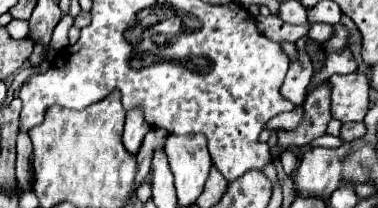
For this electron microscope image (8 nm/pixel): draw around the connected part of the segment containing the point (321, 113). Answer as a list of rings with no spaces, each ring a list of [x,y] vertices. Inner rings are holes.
[[[326,80],[308,92],[306,102],[304,102],[304,112],[306,112],[304,122],[298,128],[294,128],[292,132],[278,134],[278,146],[282,150],[292,148],[292,146],[306,146],[312,140],[326,134],[326,126],[332,119],[331,90],[330,80]]]

